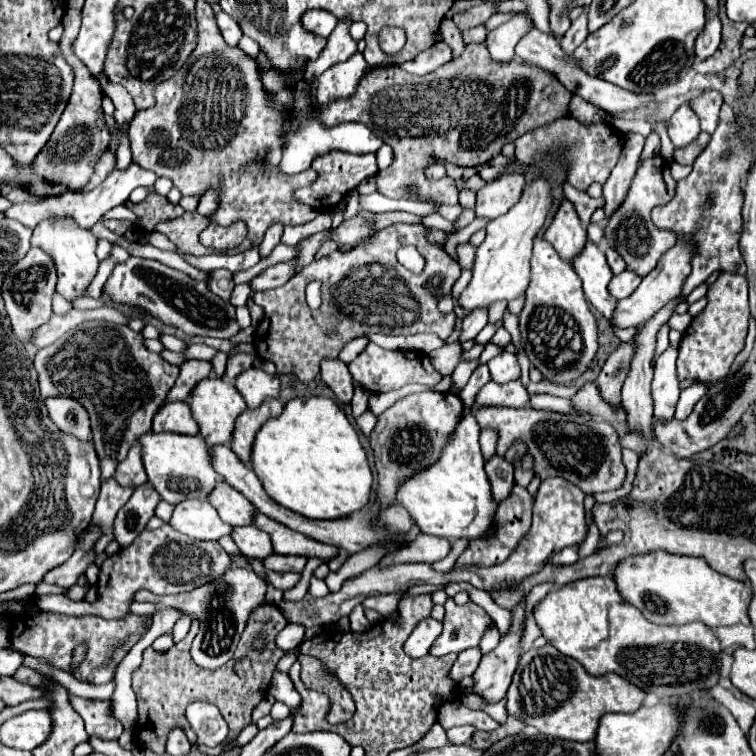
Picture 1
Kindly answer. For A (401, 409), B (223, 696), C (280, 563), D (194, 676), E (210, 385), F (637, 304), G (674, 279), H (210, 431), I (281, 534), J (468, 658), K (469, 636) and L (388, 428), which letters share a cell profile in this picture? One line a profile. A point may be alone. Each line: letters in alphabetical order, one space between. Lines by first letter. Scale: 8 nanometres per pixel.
A L
B D
C
E H
F G
I
J
K

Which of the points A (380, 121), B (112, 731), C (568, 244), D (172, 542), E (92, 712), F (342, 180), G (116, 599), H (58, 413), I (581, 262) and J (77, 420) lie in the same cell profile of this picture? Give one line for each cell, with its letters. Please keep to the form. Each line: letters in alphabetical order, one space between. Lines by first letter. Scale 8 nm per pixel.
A
B E
C
D G
F
H J
I

